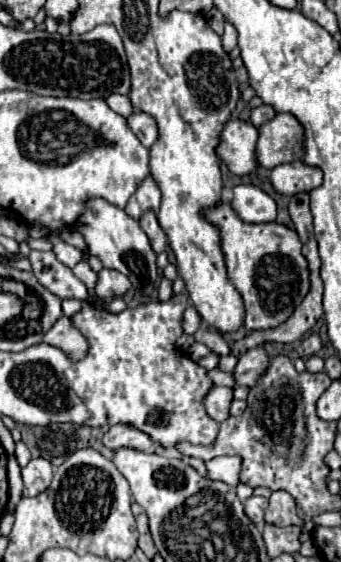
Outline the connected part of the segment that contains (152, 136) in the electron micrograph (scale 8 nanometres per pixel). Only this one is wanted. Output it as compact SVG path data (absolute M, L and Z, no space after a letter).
M132 112L128 118L126 118L130 130L138 136L138 140L150 148L154 144L154 140L158 138L158 128L156 128L156 122L152 116L144 114L144 112Z

